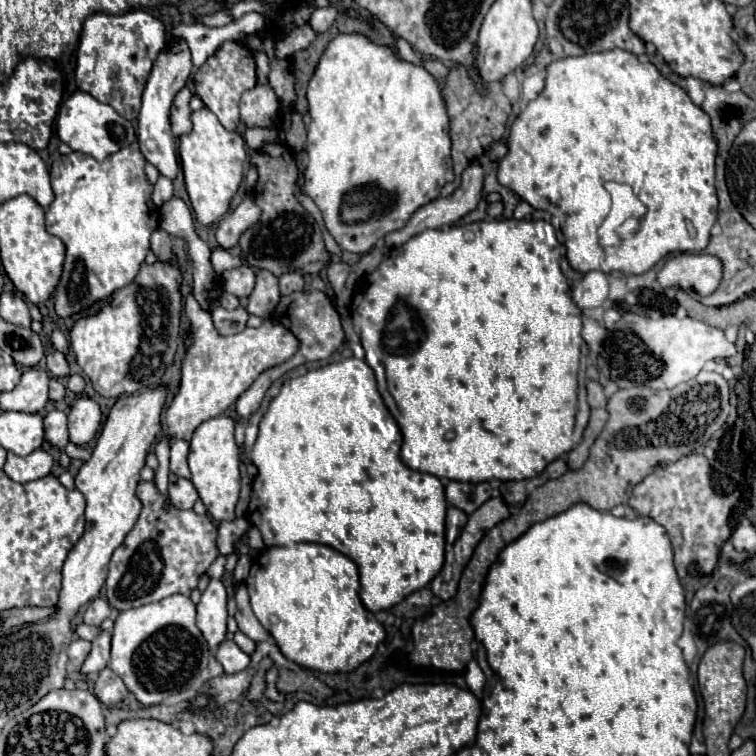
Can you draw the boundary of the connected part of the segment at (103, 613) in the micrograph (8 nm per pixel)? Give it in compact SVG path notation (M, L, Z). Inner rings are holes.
M92 599L86 613L84 613L84 623L88 625L100 625L106 617L110 615L110 605L106 599Z

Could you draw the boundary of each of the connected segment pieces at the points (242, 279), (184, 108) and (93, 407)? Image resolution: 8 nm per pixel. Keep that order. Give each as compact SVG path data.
M240 265L238 269L230 269L222 273L224 291L236 297L248 297L254 291L254 279L256 279L256 273L248 265Z
M184 87L176 93L174 97L174 103L172 103L172 109L170 109L170 125L172 125L172 133L174 137L180 137L182 133L188 133L192 129L192 121L190 121L190 115L192 115L192 109L190 109L190 89Z
M80 397L74 401L68 413L68 433L74 445L86 445L94 439L102 421L102 413L96 401Z

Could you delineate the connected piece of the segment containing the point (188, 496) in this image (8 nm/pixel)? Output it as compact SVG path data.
M170 473L168 493L170 493L170 503L176 509L192 509L198 499L198 491L194 489L194 485L188 479L178 477L174 473Z

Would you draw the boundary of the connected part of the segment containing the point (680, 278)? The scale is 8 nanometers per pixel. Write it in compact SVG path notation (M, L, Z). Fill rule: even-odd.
M680 253L660 269L658 283L684 291L692 289L700 297L710 295L722 283L722 261L708 253Z

